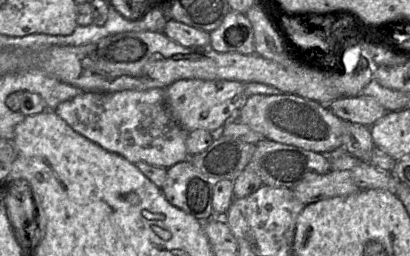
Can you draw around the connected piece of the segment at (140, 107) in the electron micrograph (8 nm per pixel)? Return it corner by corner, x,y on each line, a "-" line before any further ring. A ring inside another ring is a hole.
165,88
84,91
60,103
54,112
77,133
134,164
144,161
168,169
189,157
186,145
188,132
171,115

